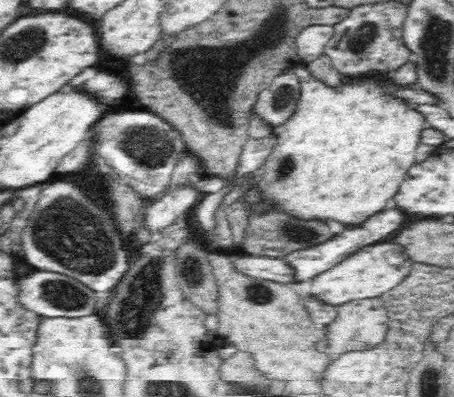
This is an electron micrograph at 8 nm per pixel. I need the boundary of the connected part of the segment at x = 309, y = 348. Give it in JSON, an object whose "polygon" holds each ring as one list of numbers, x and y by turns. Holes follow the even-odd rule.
{"polygon":[[227,252,210,254,206,258,219,288,220,336,232,342,240,352,248,352,256,370,268,380,322,380,336,356,316,348,318,342,326,340,326,334,310,320,302,298,286,283,250,279,234,271,232,258],[286,298,290,298,290,302],[284,344,288,344,288,350,284,350],[272,360,280,360,280,366,274,366,274,376]]}

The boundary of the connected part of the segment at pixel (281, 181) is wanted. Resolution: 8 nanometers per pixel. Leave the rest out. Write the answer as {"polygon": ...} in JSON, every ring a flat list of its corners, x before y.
{"polygon":[[322,24,306,26,306,28,303,28,303,30,296,36,294,46,297,48,298,58,302,60,302,64,298,64,292,68,292,71,299,76,301,84,298,108,296,109,295,114,292,115,292,118,281,128,281,130,275,133,277,143,276,146,274,146,274,152,271,152,265,160,262,167,262,177,258,180,258,183,254,184,254,188,248,191,244,195,244,198,238,198,236,202,227,207,227,218,233,234,233,242,238,246,241,246,245,241,251,220,254,217,259,217,260,215,265,215,272,211,282,211,284,215,288,214,292,219,298,218,298,220,306,220,306,222,308,222,308,220,318,220,318,222,334,220,334,222,340,222,340,224,346,224,346,226,360,226,360,224,364,224,368,218,372,218,374,214,386,210,388,202,390,202,390,200,394,198,394,194,398,192,400,182,402,182,404,176,408,174,408,168,416,162,414,154,416,154,416,148,418,148,418,145,420,144,420,132,422,132,425,127,424,117,422,117,418,111,414,111,410,106,406,106,406,104,400,102,400,100,394,99,394,97,390,97,390,95,386,95,386,93,391,90,391,87,387,86,384,79,346,80,342,92,336,93,328,83,323,83,322,81,315,79,310,71,306,69,305,65,314,62,316,58,320,58,320,56,324,54,326,44,328,44,334,36,335,29,333,26]]}

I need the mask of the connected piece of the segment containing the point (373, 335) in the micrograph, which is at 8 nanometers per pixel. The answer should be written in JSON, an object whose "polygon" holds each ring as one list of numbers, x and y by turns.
{"polygon":[[372,298,372,300,356,300,337,307,336,320,329,324,325,330,328,330,330,342,324,342,326,352,334,354,344,354,350,350,366,350,382,342,388,332,389,318,387,308,382,306,383,300]]}

